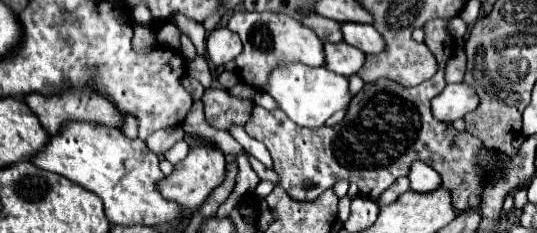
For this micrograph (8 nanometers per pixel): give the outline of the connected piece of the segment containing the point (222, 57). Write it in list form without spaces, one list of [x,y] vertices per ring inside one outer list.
[[[222,26],[210,32],[206,40],[206,50],[208,50],[208,58],[212,60],[212,64],[222,66],[234,60],[242,52],[242,42],[232,30]]]

